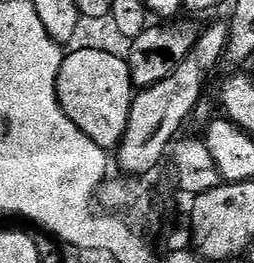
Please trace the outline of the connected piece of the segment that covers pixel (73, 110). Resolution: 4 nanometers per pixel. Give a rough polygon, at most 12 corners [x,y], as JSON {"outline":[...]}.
{"outline":[[69,51],[56,93],[66,118],[119,149],[134,95],[123,55]]}

